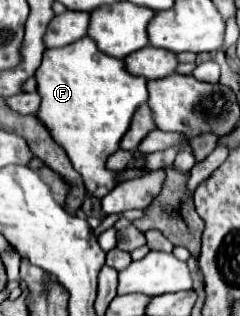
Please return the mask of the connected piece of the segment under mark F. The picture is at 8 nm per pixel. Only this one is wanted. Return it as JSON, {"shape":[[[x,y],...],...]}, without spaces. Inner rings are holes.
{"shape":[[[89,36],[63,48],[45,50],[35,80],[41,96],[41,104],[35,114],[37,120],[67,152],[71,166],[83,176],[87,192],[101,200],[117,186],[119,172],[107,170],[105,162],[119,148],[119,140],[137,106],[147,102],[147,80],[143,76],[129,74],[123,60],[103,54]]]}

